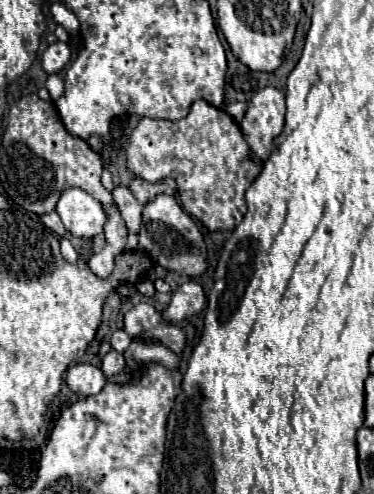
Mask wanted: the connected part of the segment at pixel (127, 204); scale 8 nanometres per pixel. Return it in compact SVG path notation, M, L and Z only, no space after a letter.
M116 186L114 188L114 200L120 208L120 214L126 222L126 228L130 234L138 234L140 232L140 224L142 224L142 204L132 196L132 192L128 188Z

